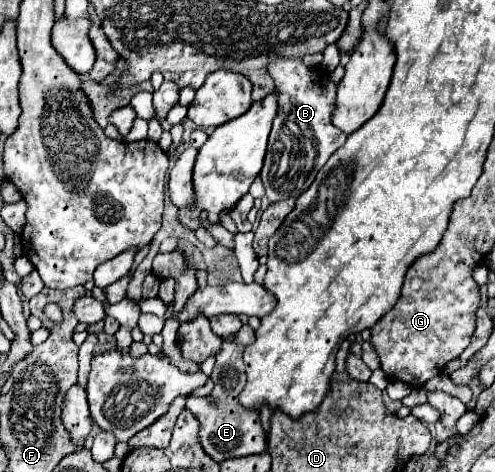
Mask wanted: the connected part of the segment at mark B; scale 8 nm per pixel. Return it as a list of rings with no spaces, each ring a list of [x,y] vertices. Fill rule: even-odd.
[[[278,59],[268,63],[268,71],[278,87],[278,115],[272,125],[268,151],[262,167],[266,197],[270,203],[298,197],[312,183],[328,157],[344,145],[346,135],[332,125],[336,83],[326,81],[326,73],[306,67],[300,59]]]

